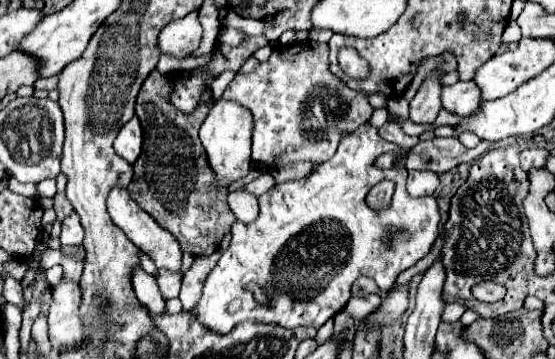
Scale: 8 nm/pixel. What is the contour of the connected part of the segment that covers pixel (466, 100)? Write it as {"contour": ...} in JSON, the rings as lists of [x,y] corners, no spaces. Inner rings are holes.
{"contour":[[[471,80],[471,82],[455,82],[453,86],[445,86],[443,94],[441,94],[441,102],[443,108],[447,112],[459,114],[459,116],[467,116],[473,114],[479,104],[481,104],[481,90],[479,86]]]}

